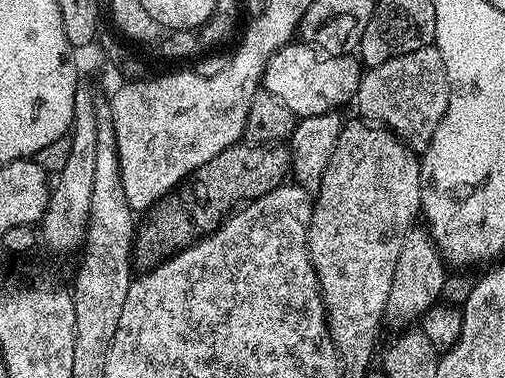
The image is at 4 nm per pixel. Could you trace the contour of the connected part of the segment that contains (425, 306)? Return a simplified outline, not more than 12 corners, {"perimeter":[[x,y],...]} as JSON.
{"perimeter":[[425,229],[406,234],[385,321],[417,323],[441,299],[447,267]]}

